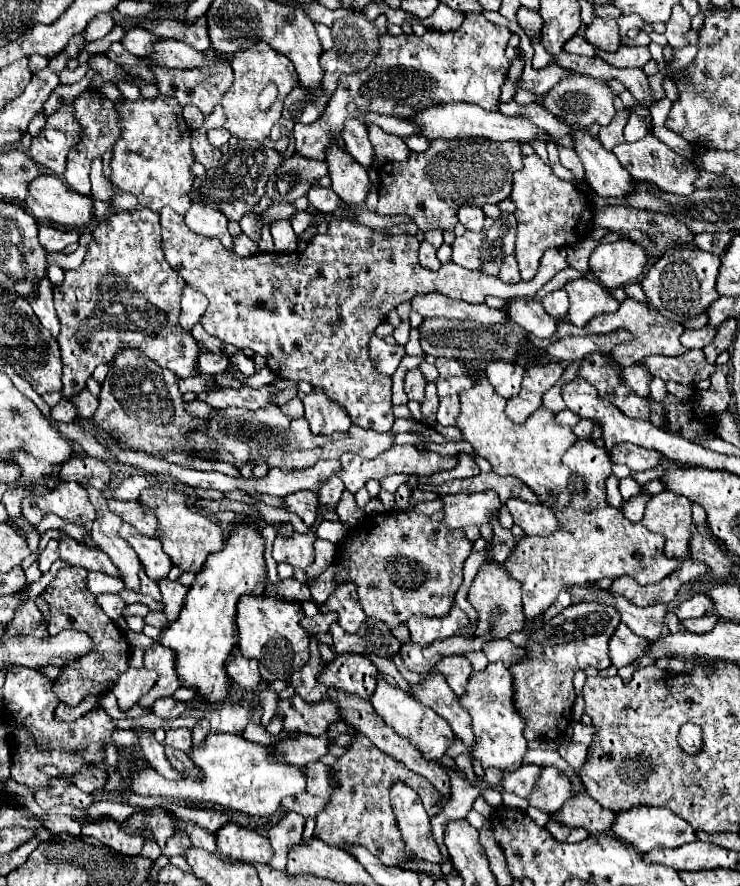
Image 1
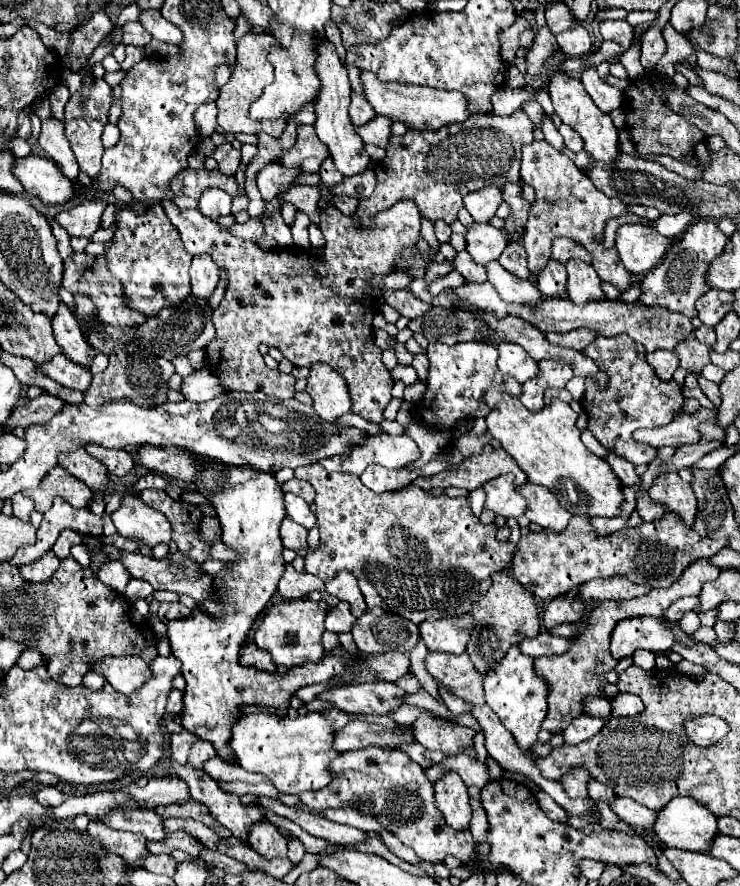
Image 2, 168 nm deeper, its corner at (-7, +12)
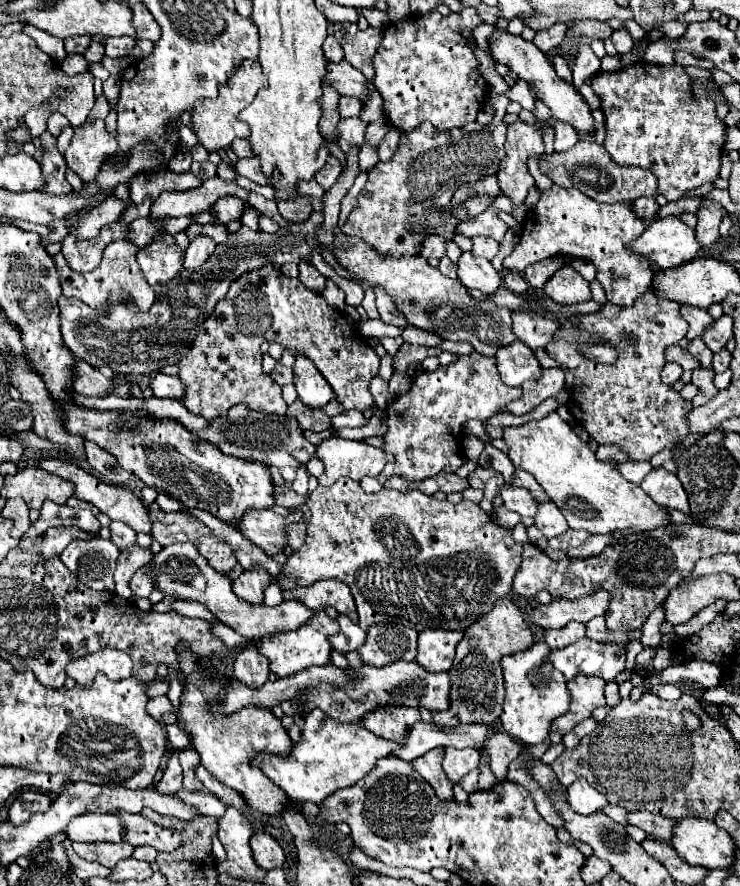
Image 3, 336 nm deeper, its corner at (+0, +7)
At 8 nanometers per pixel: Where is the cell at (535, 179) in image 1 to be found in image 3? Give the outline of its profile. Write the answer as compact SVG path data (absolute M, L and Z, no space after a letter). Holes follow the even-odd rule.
M553 185L541 193L539 203L527 213L519 243L503 261L505 271L521 273L527 265L547 257L571 255L589 259L597 267L597 281L603 285L607 299L621 307L631 307L653 281L653 271L645 255L631 251L627 245L645 231L645 221L633 211L633 203L597 203L577 189Z

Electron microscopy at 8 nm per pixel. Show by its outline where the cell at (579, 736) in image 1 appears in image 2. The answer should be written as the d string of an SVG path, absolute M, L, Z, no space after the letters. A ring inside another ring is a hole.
M618 694L616 698L610 700L610 716L604 718L606 722L610 720L618 720L618 718L636 718L642 714L644 704L638 696L634 694Z

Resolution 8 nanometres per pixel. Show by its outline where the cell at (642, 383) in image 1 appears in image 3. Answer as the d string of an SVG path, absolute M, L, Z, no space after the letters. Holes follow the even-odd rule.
M665 363L663 371L661 371L661 381L671 387L677 379L681 379L681 375L683 375L683 369L677 363Z

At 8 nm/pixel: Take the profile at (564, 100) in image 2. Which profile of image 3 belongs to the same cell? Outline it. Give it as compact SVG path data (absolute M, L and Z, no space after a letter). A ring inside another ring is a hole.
M495 27L493 35L489 37L489 53L495 63L507 65L519 79L531 85L535 97L539 97L549 107L553 119L565 121L579 131L593 131L593 117L591 117L589 105L583 101L583 97L577 93L577 89L571 83L565 83L559 75L555 75L553 65L549 63L547 55L539 51L531 41L525 41L523 37L511 35L509 31Z

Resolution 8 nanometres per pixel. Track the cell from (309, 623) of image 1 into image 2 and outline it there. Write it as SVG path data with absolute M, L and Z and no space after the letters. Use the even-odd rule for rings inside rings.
M338 602L338 606L332 606L326 612L326 630L330 632L350 632L352 622L356 622L356 618L350 614L348 602Z

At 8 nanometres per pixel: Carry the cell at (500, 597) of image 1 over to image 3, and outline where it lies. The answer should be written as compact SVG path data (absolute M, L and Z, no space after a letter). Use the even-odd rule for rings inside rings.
M501 599L501 603L497 603L497 607L493 607L489 615L483 615L481 619L477 619L477 623L469 625L465 637L459 641L457 655L449 671L451 681L457 681L457 689L453 689L451 693L453 697L449 709L433 713L433 723L449 727L459 723L499 725L505 699L501 657L525 651L531 645L533 645L533 633L525 623L521 611L509 599Z

